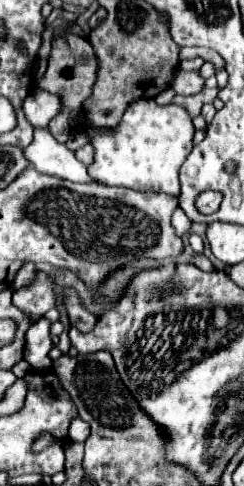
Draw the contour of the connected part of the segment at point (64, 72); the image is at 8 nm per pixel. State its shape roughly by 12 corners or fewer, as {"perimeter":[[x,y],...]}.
{"perimeter":[[57,31],[39,87],[63,97],[49,125],[59,143],[69,111],[91,95],[97,61],[91,43]]}

